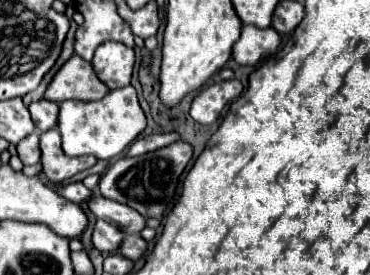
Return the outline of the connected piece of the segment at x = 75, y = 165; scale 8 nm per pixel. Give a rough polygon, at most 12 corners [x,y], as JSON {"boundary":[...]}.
{"boundary":[[58,129],[40,133],[44,175],[52,183],[96,165],[68,157]]}

